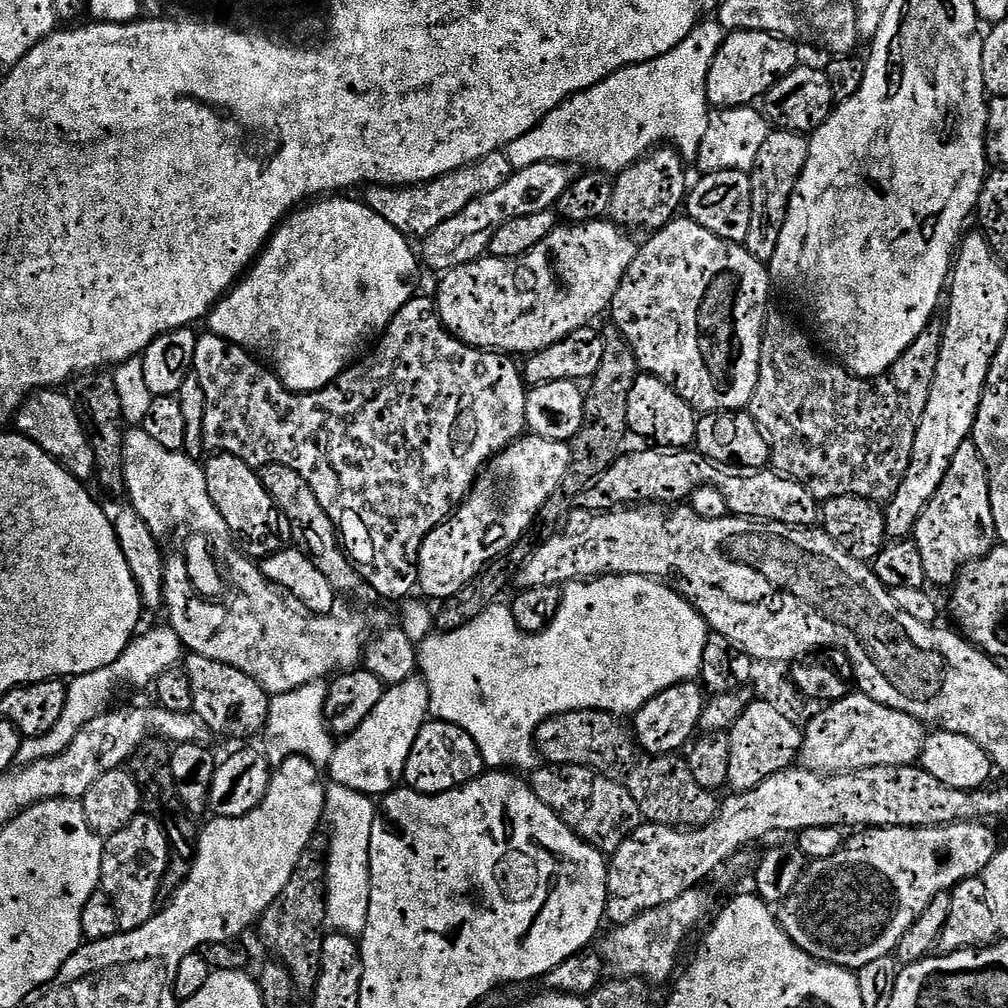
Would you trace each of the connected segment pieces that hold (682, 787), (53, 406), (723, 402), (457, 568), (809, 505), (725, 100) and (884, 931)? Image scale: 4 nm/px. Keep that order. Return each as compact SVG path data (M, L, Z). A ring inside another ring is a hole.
M579 708L543 720L536 730L535 751L548 764L591 768L630 790L645 821L671 828L700 828L716 817L718 796L694 782L687 759L676 754L651 756L636 742L635 735L619 715Z
M41 390L32 393L17 410L14 428L19 435L33 440L43 452L53 456L75 480L88 482L91 476L93 479L97 475L96 455L90 446L90 438L67 391Z
M674 218L649 236L652 237L645 244L639 245L630 270L626 270L614 294L611 323L634 350L640 372L664 380L697 413L747 409L758 386L764 325L770 315L770 272L765 261L754 258L739 244L710 234L706 226L698 226L698 222L687 218Z
M531 434L521 436L520 439L492 457L477 476L476 482L463 504L444 523L439 524L429 536L425 536L420 547L419 591L424 591L425 597L433 596L436 602L448 600L454 594L458 594L458 590L471 584L497 556L503 556L519 540L525 539L534 518L540 513L542 506L550 498L550 494L554 494L554 490L567 474L571 461L571 443Z
M723 467L719 468L718 471L716 471L716 480L714 481L713 486L716 487L719 492L722 494L722 498L726 498L726 502L728 503L728 510L729 513L733 517L736 518L747 518L750 520L772 520L776 524L788 524L792 528L807 528L809 526L815 525L818 520L818 501L816 497L811 496L809 492L807 492L801 484L799 484L796 480L789 480L787 476L775 471L775 470L748 470L745 471L743 474L736 474L740 476L731 476L731 471L725 470Z
M772 32L727 33L710 66L709 105L713 109L755 105L778 81L801 63L799 50L801 51L793 41L785 40Z
M963 820L957 824L940 824L936 828L869 828L857 831L845 839L844 845L840 847L836 854L830 854L830 858L811 861L805 867L802 878L798 878L798 886L794 886L792 893L785 900L780 901L778 905L780 927L802 951L810 954L814 960L821 960L823 964L833 964L839 968L859 970L869 965L870 962L877 961L878 958L891 956L895 953L902 934L906 934L906 930L910 930L910 926L914 926L918 914L922 914L922 910L926 910L926 906L930 906L930 902L934 902L934 898L938 894L951 892L957 884L964 880L975 880L984 873L990 858L994 858L994 854L999 852L1002 847L1002 841L996 837L996 832L992 828L995 827L988 822Z

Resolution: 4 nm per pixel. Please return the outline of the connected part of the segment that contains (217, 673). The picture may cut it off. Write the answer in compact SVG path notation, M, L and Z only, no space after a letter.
M195 654L189 655L182 667L189 676L190 690L193 691L191 711L217 737L233 736L236 740L244 740L255 732L256 735L263 733L264 725L268 723L270 696L250 674Z

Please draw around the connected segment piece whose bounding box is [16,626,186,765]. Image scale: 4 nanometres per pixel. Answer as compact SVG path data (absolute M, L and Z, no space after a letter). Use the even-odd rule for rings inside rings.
M172 627L152 628L149 632L143 632L128 641L124 653L110 666L81 676L73 676L67 681L66 706L62 706L58 722L51 730L46 730L46 734L27 737L21 743L16 755L21 765L32 764L36 760L51 760L52 757L62 754L66 746L74 742L78 730L82 730L86 722L98 718L113 707L112 699L115 698L116 692L128 687L151 689L164 671L175 668L181 663L186 649Z

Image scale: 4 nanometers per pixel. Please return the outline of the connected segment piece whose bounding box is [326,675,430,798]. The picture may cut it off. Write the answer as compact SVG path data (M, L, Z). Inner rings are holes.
M419 675L385 687L382 702L370 710L370 718L333 747L332 758L326 765L327 771L332 771L331 779L366 796L387 796L404 779L406 758L414 750L414 738L418 738L422 726L430 719L429 706L428 685Z

